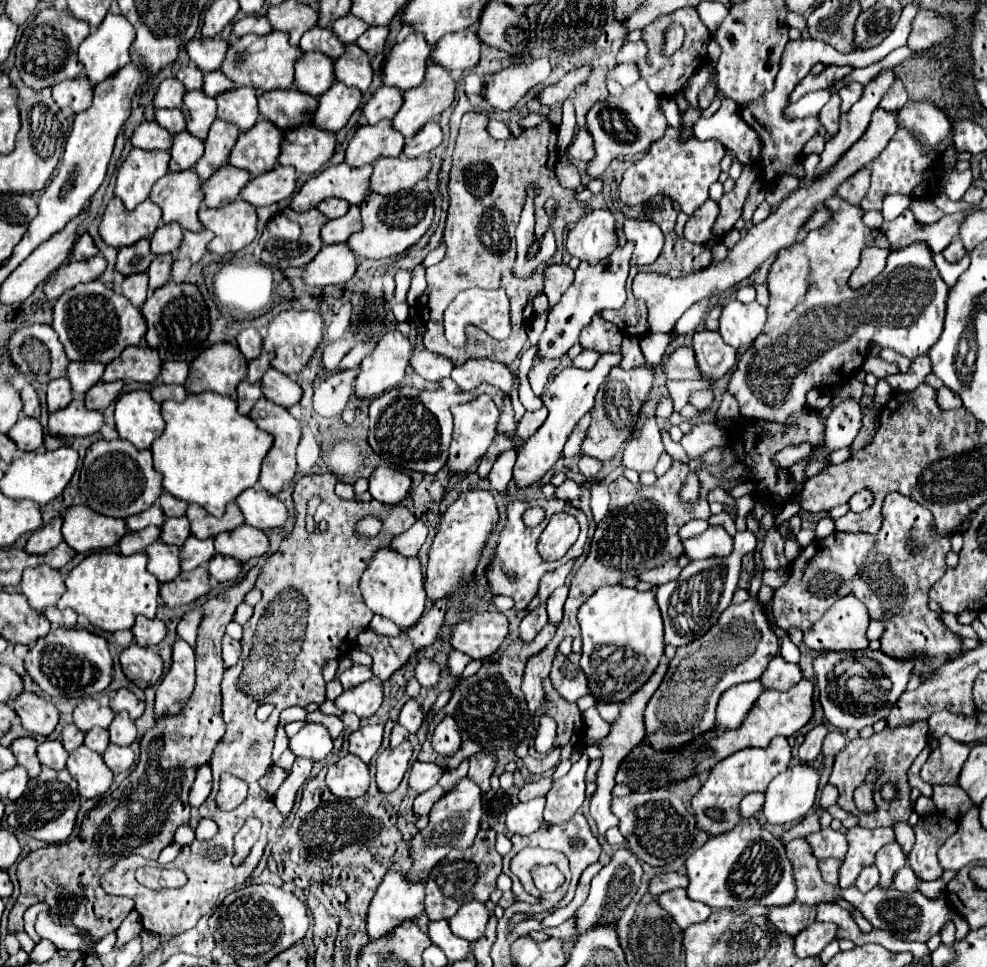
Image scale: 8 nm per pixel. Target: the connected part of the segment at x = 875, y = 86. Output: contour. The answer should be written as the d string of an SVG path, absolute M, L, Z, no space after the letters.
M892 70L880 72L876 78L870 80L870 84L864 88L862 98L846 114L842 114L840 132L826 142L826 148L820 154L820 164L816 174L826 172L848 150L848 146L852 146L866 132L872 112L878 108L880 100L888 92L888 86L892 86L894 80L896 74Z

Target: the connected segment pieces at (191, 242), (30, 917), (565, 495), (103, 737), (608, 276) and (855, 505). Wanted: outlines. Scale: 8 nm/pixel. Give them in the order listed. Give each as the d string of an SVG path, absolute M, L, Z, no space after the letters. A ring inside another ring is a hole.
M210 230L202 232L184 232L184 240L180 246L180 258L190 258L194 264L208 252L208 242L214 238Z
M36 904L36 906L32 906L32 908L28 908L26 912L24 912L24 930L26 930L26 934L34 940L34 942L40 942L40 936L34 932L36 928L36 918L38 918L38 914L40 912L49 912L51 913L50 907L47 904Z
M566 480L562 486L558 486L556 488L556 498L560 498L560 500L578 500L580 498L580 492L582 492L582 488L574 482L574 480Z
M92 728L90 732L86 732L84 744L86 744L90 750L94 750L94 752L104 754L104 750L106 750L108 744L110 744L108 730L104 730L104 728Z
M632 242L626 246L614 250L610 256L600 260L596 266L590 266L588 262L582 262L576 270L574 284L562 294L560 302L550 310L546 330L542 332L538 340L538 352L536 356L540 360L556 360L566 354L576 342L580 330L592 320L594 314L606 308L622 308L626 300L626 278L630 270L630 256L632 256Z
M860 490L860 492L856 492L856 494L850 498L850 502L848 502L848 506L850 506L852 512L864 512L866 508L870 508L870 504L872 504L872 492L870 492L870 490Z

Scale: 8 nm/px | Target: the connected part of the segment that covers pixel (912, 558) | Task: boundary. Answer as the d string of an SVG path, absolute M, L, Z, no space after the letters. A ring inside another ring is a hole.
M888 494L888 498L884 498L882 514L884 514L884 522L876 534L834 532L826 538L814 538L806 548L802 548L798 558L794 558L794 562L788 568L786 584L774 592L772 616L776 624L786 632L790 628L808 630L836 600L852 592L866 606L870 620L880 620L884 624L884 632L880 636L880 650L884 654L888 654L890 658L908 658L908 654L916 654L916 650L920 650L920 654L928 654L928 662L916 662L916 666L912 666L912 674L922 676L922 680L928 680L932 676L932 670L936 670L936 666L944 666L946 662L952 660L952 654L958 656L964 652L960 636L952 634L938 620L938 614L928 608L928 590L946 572L944 558L946 558L946 552L950 550L952 534L946 534L946 536L936 534L932 512L924 510L924 506L920 506L918 502L912 502L912 498L904 494ZM908 538L914 538L914 542L926 544L924 550L918 554L910 554L906 550Z

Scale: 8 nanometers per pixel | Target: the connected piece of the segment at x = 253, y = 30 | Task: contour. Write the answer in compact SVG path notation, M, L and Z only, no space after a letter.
M250 14L234 24L232 36L244 36L244 34L268 34L272 32L272 24L264 14Z

